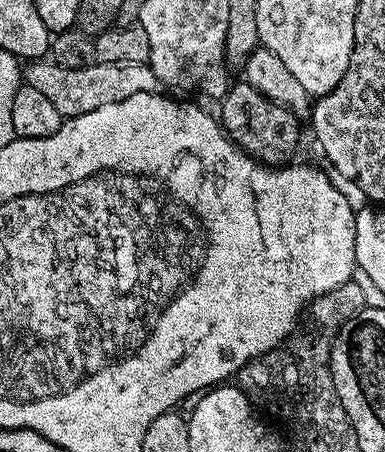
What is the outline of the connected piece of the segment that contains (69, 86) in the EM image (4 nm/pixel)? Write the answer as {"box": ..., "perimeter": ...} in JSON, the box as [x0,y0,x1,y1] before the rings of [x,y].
{"box":[24,58,160,118],"perimeter":[[[46,58],[25,65],[24,83],[32,86],[32,90],[40,90],[40,94],[45,94],[64,118],[88,114],[88,110],[100,110],[100,106],[130,100],[132,94],[137,92],[158,92],[160,88],[149,64],[95,62],[80,69],[69,69]]]}

